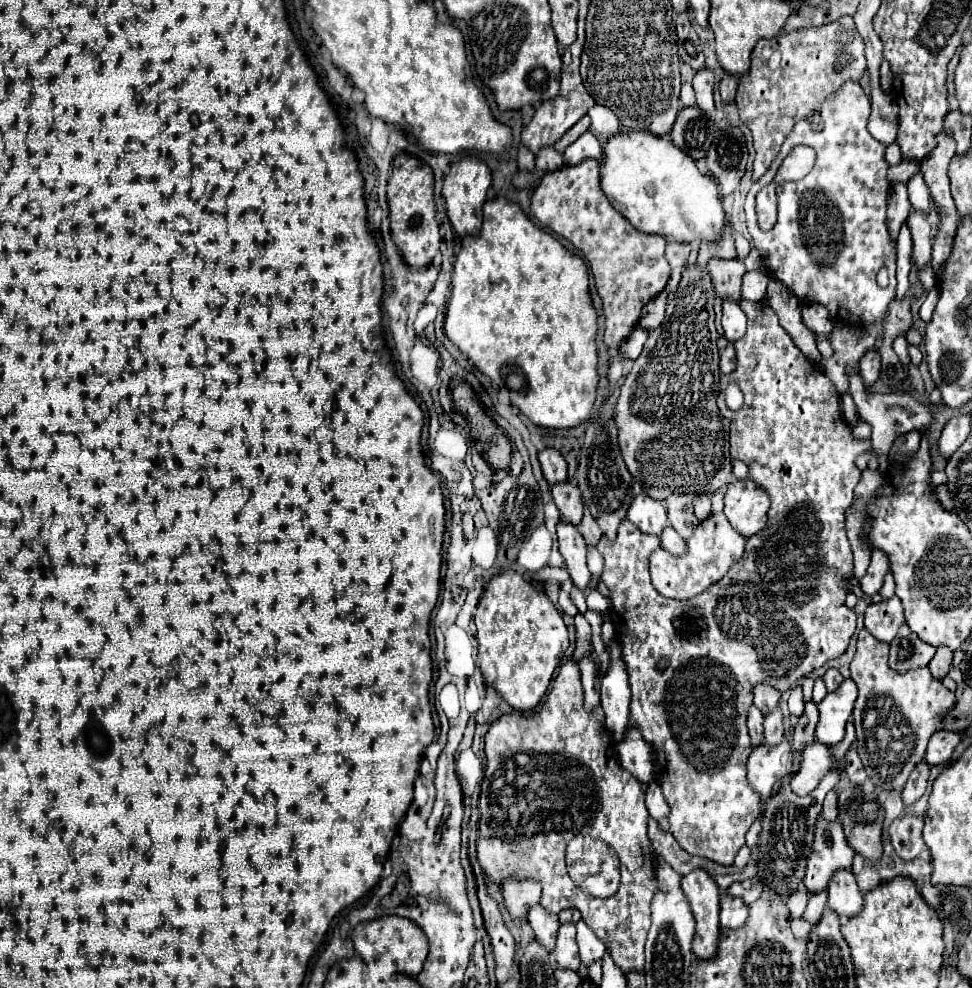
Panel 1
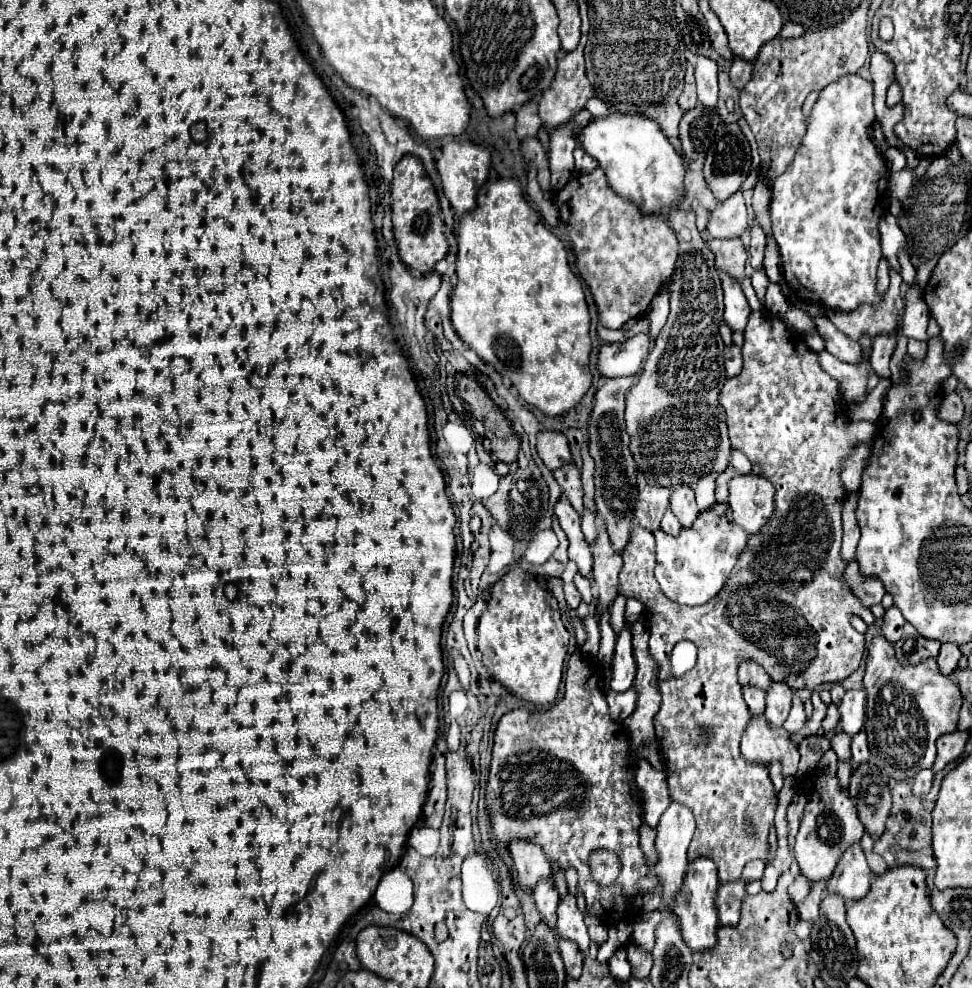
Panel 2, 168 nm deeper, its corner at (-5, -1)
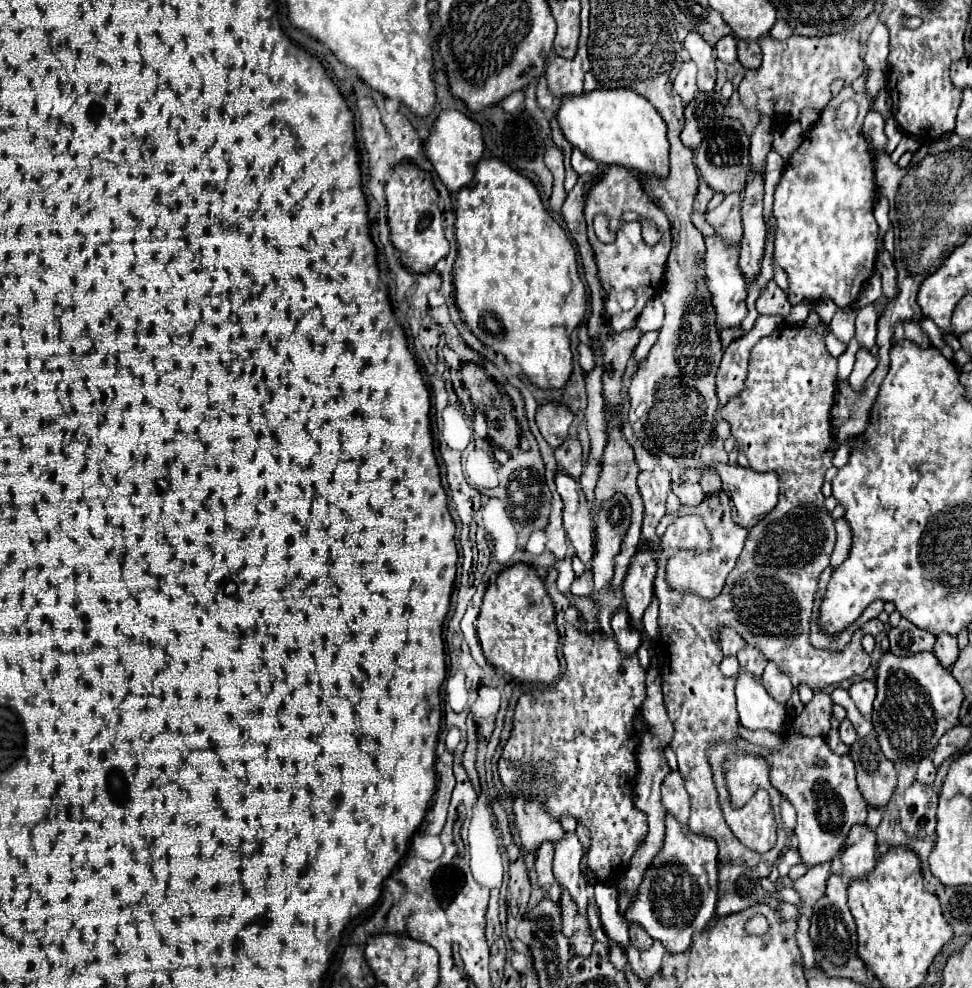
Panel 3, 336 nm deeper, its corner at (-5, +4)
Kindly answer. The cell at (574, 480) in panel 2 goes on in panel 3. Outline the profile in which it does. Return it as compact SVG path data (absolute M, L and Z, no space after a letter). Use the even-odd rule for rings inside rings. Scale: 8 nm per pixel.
M569 436L565 440L565 444L555 450L555 458L561 464L561 470L567 472L569 476L573 476L575 480L579 480L579 476L583 472L581 456L583 456L583 448L581 448L581 442L577 440L577 436Z

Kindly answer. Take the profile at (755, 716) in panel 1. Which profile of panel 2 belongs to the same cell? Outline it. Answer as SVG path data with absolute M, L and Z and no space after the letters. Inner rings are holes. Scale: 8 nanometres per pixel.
M743 687L743 699L745 699L751 715L759 717L765 711L765 691L753 689L753 687Z

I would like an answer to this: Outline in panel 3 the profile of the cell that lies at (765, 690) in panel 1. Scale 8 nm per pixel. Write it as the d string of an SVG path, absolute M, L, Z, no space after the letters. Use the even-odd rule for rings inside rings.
M721 628L719 630L719 644L721 644L721 652L725 656L735 656L737 650L741 648L741 644L745 644L745 640L733 628Z

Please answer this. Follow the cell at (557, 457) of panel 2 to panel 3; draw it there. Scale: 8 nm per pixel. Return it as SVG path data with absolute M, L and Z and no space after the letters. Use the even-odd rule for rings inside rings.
M555 402L541 404L537 408L537 414L535 414L535 420L537 420L537 426L539 426L543 438L553 448L563 444L563 440L569 434L569 426L571 426L573 418L575 416L567 406L555 404Z

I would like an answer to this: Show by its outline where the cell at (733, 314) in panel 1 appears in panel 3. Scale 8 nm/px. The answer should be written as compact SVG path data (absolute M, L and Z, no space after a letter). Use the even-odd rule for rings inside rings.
M717 234L705 238L705 254L701 260L705 266L705 280L707 280L707 288L711 294L711 304L715 308L717 330L739 326L747 314L747 308L745 308L747 288L745 288L745 280L741 280L741 270L737 268L737 256L739 256L737 244L731 246Z

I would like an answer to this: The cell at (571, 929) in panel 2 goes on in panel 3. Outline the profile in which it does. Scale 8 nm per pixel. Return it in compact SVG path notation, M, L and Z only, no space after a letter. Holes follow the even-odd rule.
M565 832L563 838L559 838L555 844L555 856L553 856L553 872L557 882L563 890L569 890L571 898L579 906L579 914L587 914L587 880L581 874L581 858L583 858L583 846L575 832Z

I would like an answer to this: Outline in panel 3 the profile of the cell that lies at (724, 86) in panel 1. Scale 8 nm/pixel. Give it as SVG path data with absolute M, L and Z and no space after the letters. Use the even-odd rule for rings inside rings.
M737 40L737 56L739 62L749 68L749 70L757 70L761 64L761 48L759 42L751 42L751 40Z

